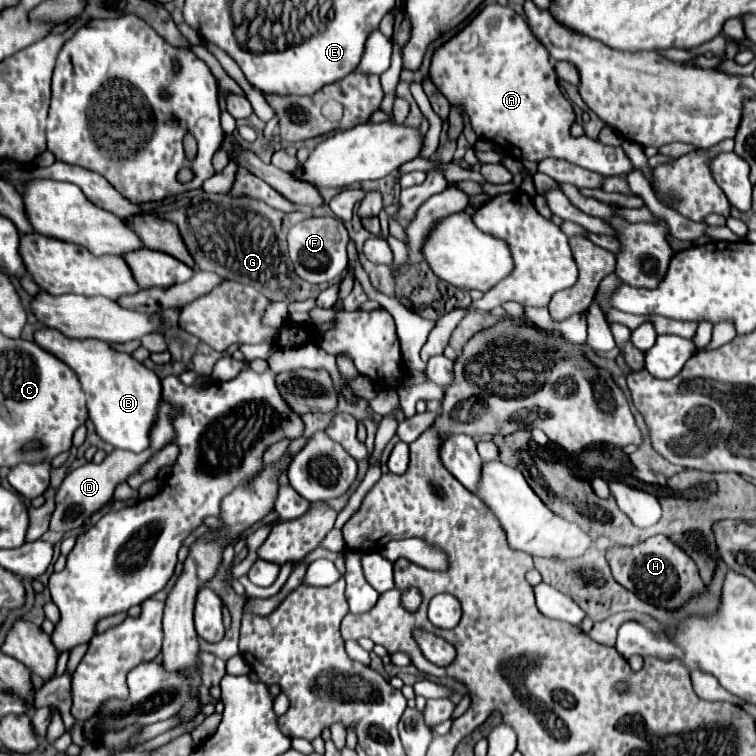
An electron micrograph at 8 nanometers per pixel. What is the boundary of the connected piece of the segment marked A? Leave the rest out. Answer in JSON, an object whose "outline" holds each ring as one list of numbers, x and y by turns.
{"outline":[[487,5,483,11,451,41,439,47,431,59,431,81,449,99,451,105,463,105,465,115,471,119,477,137,493,141,507,155,521,161,543,161,547,157,565,159,583,169,595,171,599,175,627,175,635,167,621,147,607,147,589,137,573,137,571,125,575,123,575,113,571,103,559,89,553,63,545,47,533,37,525,19,511,7]]}

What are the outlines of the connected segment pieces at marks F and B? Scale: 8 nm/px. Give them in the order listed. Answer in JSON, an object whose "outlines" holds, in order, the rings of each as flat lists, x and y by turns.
{"outlines":[[[309,217,295,223,287,235,289,257,293,261,295,273,309,283,329,283,343,275,343,271,347,269,347,243,347,229,337,217]],[[39,329,35,333,35,343,59,357,77,373,83,393,87,395,89,419,105,443,133,453,149,449,151,429,157,421,161,403,161,381,151,369,127,353,113,351,99,339,69,339,57,329]]]}

